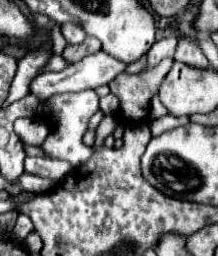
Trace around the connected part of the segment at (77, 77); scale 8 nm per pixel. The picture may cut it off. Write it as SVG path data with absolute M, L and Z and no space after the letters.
M95 53L79 63L65 67L59 73L43 73L37 75L29 91L39 101L47 101L51 95L59 93L75 93L85 89L95 89L99 85L109 85L119 73L127 69L127 63L119 63L119 59L111 59L107 53Z

